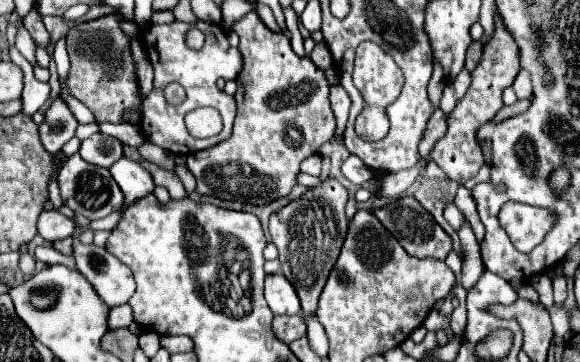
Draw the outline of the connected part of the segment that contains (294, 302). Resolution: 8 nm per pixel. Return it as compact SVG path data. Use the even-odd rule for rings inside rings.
M282 274L266 276L264 296L274 314L300 314L300 300L294 286Z

